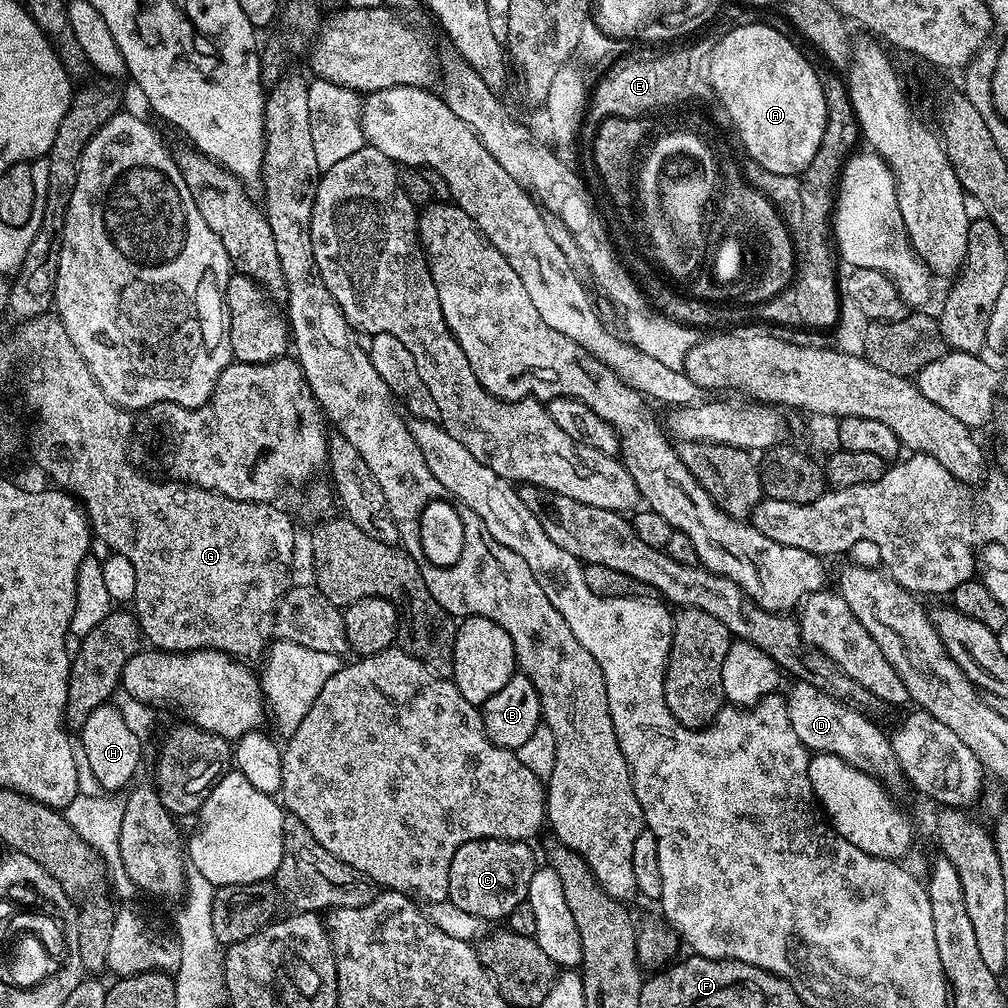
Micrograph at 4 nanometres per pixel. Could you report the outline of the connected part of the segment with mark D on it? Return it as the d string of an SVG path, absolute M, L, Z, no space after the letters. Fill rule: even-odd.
M795 681L793 685L790 694L787 693L786 696L787 713L790 714L794 734L797 734L810 752L824 752L840 757L855 769L875 776L889 789L896 790L900 784L903 785L903 769L894 754L892 741L886 732L884 734L881 728L874 724L876 722L871 717L858 714L850 707L835 702L834 698L809 683Z

